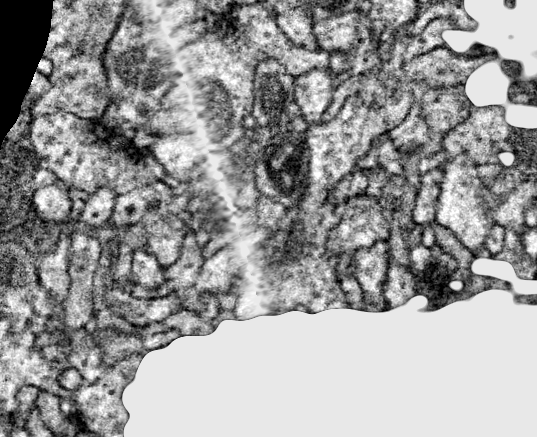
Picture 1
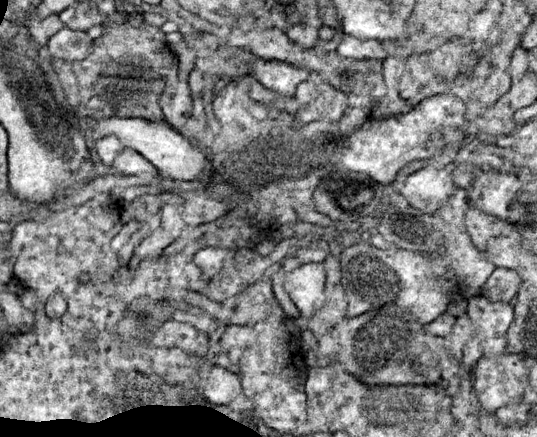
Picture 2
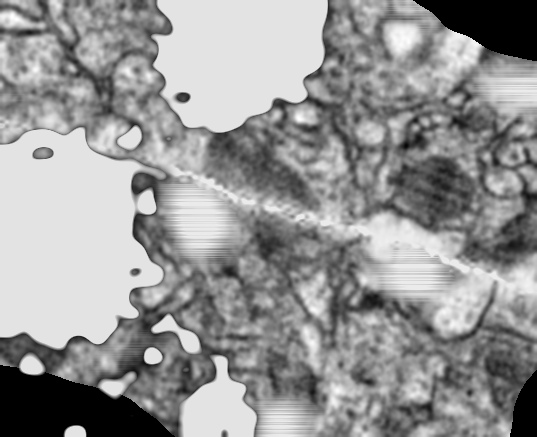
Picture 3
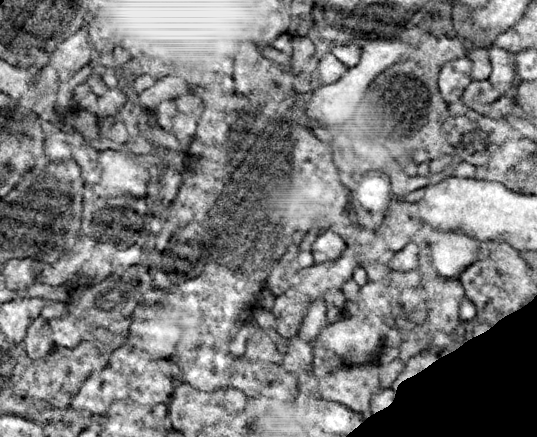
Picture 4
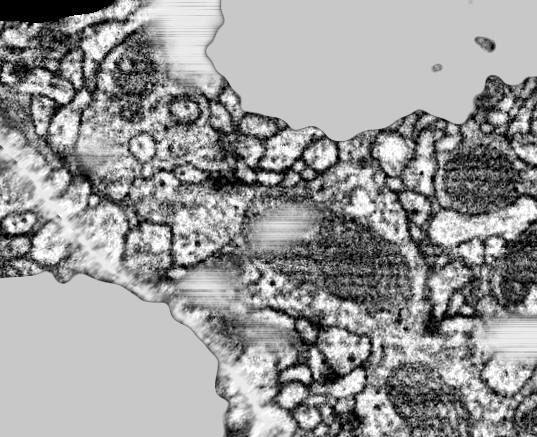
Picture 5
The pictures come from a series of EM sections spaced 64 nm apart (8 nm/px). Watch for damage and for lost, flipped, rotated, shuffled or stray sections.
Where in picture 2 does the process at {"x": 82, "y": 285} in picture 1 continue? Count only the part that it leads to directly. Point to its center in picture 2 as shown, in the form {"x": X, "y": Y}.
{"x": 186, "y": 337}

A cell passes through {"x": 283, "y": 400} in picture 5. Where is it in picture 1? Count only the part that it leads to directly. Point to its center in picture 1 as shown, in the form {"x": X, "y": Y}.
{"x": 165, "y": 233}

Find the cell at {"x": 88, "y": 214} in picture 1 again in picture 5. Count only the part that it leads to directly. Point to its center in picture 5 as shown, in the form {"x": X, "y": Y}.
{"x": 307, "y": 417}

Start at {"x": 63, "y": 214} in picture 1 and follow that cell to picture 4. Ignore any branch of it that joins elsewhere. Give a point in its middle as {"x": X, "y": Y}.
{"x": 67, "y": 58}

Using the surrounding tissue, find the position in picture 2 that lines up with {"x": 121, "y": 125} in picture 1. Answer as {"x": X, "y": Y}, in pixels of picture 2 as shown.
{"x": 312, "y": 345}

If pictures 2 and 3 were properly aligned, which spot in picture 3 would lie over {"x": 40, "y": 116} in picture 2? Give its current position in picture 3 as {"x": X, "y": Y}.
{"x": 497, "y": 263}

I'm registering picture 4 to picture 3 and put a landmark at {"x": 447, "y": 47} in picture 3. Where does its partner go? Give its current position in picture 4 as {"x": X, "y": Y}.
{"x": 485, "y": 218}

